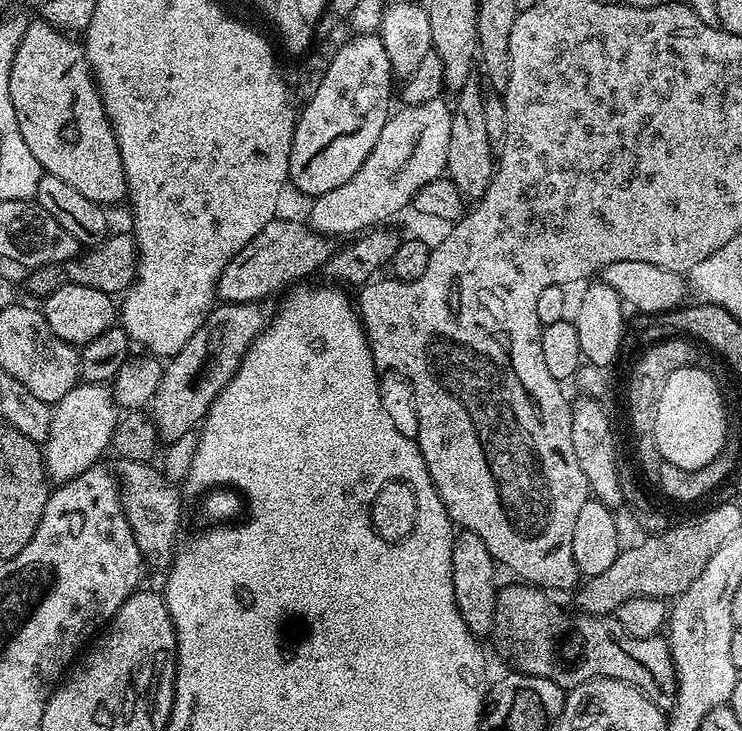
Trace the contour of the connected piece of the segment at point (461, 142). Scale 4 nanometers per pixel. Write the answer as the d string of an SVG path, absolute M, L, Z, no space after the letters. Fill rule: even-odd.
M476 78L468 80L466 86L462 86L462 90L455 97L446 169L447 179L452 180L462 195L472 202L484 195L484 191L492 182L494 171L494 157L490 148L489 135L486 134L486 117L483 110L486 92L480 89L479 83L481 84L481 81Z

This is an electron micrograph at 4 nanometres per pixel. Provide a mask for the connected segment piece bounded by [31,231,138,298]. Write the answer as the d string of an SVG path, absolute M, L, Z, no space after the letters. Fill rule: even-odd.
M127 231L109 235L107 240L64 264L49 264L31 273L32 292L37 298L49 296L64 284L81 284L109 294L123 294L136 277L138 253L135 235ZM128 235L128 236L127 236ZM88 252L88 253L87 253ZM117 292L117 293L116 293Z

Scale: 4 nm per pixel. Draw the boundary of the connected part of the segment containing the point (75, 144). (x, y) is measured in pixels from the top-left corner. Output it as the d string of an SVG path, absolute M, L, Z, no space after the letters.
M39 18L33 19L18 42L14 62L10 68L10 98L14 102L14 114L18 118L18 130L22 130L22 142L30 146L30 154L38 158L41 169L54 178L62 178L78 190L78 194L90 198L90 202L101 206L116 204L125 199L128 183L124 177L122 154L118 150L116 135L104 103L100 89L92 75L83 47L76 44L61 29Z

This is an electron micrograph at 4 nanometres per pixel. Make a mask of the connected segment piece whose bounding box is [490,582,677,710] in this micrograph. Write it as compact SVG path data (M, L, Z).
M512 582L496 593L494 626L490 641L517 672L546 678L571 690L588 680L621 680L634 686L661 710L676 702L676 667L667 639L636 638L621 626L615 615L590 616L563 612L547 591L527 582Z

